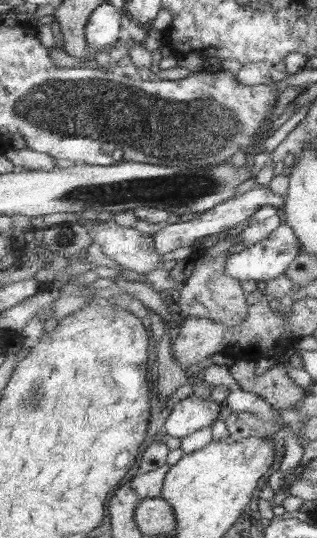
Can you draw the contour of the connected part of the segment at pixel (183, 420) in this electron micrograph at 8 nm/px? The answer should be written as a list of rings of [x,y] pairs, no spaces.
[[[194,395],[188,396],[173,406],[162,429],[169,436],[179,439],[188,437],[204,427],[212,427],[220,420],[223,408],[224,403],[214,401],[210,397],[201,399]]]

